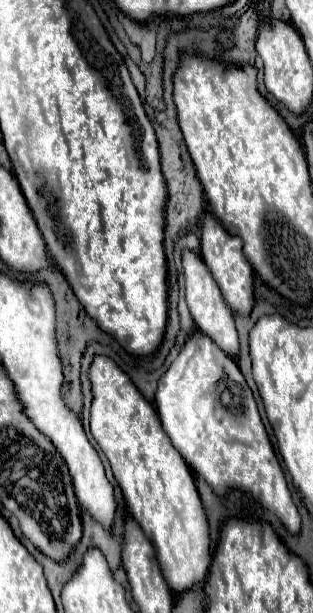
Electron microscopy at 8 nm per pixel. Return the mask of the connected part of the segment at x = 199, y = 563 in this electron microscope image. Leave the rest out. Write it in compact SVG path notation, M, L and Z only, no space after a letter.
M95 356L89 368L93 406L91 406L91 434L103 454L107 456L111 470L123 490L127 510L143 528L147 538L153 542L157 561L161 572L167 578L167 584L173 592L185 592L195 582L205 580L209 572L209 526L207 516L201 504L201 498L195 488L195 480L191 470L187 468L183 456L173 448L171 440L161 428L157 412L153 406L141 396L141 392L133 386L131 378L107 356Z

